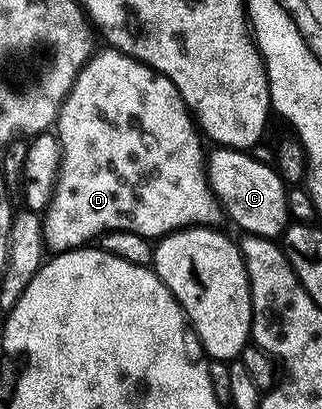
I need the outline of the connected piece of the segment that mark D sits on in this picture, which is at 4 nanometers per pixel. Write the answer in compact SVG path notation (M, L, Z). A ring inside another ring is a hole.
M95 50L88 62L82 66L58 114L56 134L58 136L58 144L62 150L62 164L58 166L58 180L54 186L54 195L50 198L50 203L46 206L46 210L41 216L45 246L54 253L72 251L75 247L85 247L93 244L95 240L105 235L107 231L135 231L140 233L145 239L157 241L162 236L185 227L213 227L221 224L224 219L222 204L214 196L214 191L210 188L210 182L206 176L207 152L205 150L202 151L203 136L196 126L194 116L186 108L186 102L180 97L176 85L172 85L172 81L168 81L168 77L164 77L156 69L152 69L146 63L139 61L139 59L133 59L133 57L125 55L122 51L105 50Z

